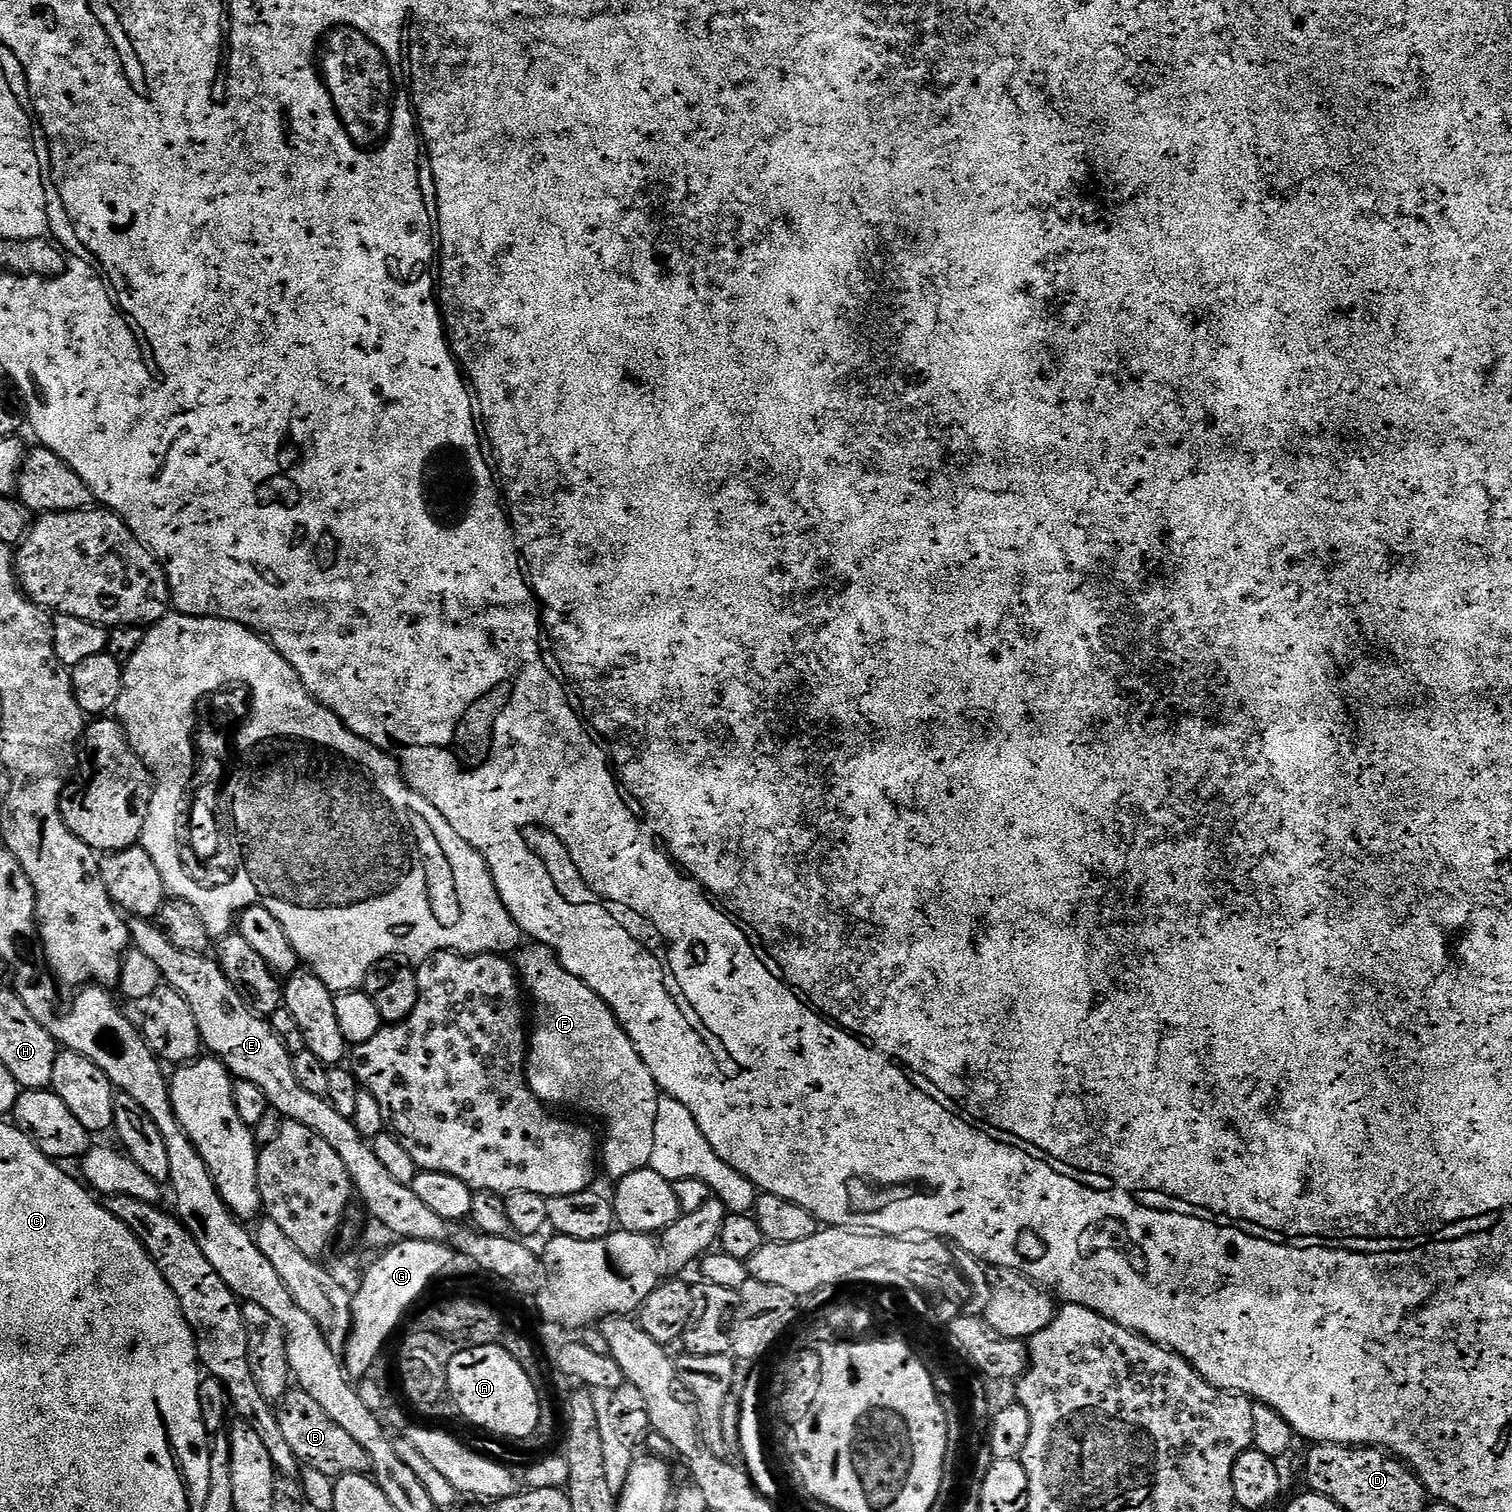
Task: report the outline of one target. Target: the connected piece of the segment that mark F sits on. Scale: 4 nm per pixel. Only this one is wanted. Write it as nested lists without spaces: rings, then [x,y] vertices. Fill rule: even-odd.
[[[525,943],[515,953],[514,963],[527,999],[531,1007],[532,1004],[536,1007],[536,1025],[530,1028],[526,1061],[528,1085],[532,1092],[549,1105],[569,1104],[572,1108],[581,1108],[597,1116],[604,1123],[602,1168],[612,1175],[613,1181],[622,1179],[626,1174],[634,1174],[634,1170],[649,1167],[654,1154],[654,1124],[658,1122],[658,1102],[662,1099],[662,1093],[654,1082],[654,1074],[650,1074],[646,1062],[642,1062],[634,1042],[630,1042],[612,1008],[602,1002],[602,998],[598,998],[586,982],[567,972],[544,944]]]

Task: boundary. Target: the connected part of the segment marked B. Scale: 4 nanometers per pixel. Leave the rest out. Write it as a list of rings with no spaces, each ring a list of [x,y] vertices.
[[[290,1390],[278,1404],[278,1415],[282,1434],[289,1444],[290,1450],[294,1450],[297,1460],[301,1465],[321,1471],[322,1474],[331,1478],[341,1476],[358,1476],[367,1473],[372,1468],[372,1459],[366,1454],[310,1394],[299,1390]]]

